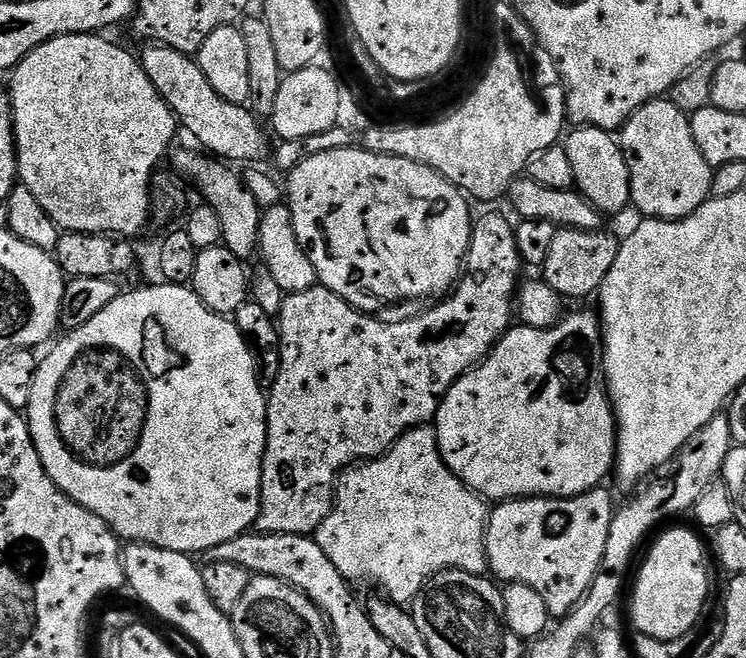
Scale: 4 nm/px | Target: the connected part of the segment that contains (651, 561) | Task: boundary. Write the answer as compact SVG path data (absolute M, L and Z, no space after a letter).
M672 528L669 532L664 532L656 540L656 545L648 552L648 561L640 568L640 577L636 580L636 589L632 592L632 620L636 623L634 626L636 632L646 634L650 638L658 638L659 640L673 640L682 634L693 631L700 620L700 615L704 612L704 603L708 600L708 560L704 557L704 548L706 552L706 544L699 540L692 532L687 532L684 528Z

